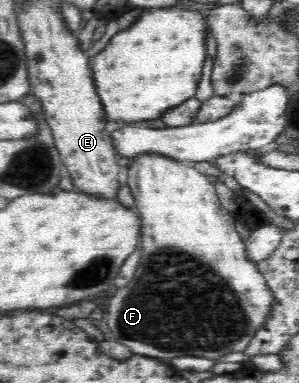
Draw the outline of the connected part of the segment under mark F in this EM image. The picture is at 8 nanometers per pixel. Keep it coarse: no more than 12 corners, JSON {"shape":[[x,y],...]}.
{"shape":[[141,154],[141,262],[113,340],[149,358],[244,352],[273,291],[214,180]]}

